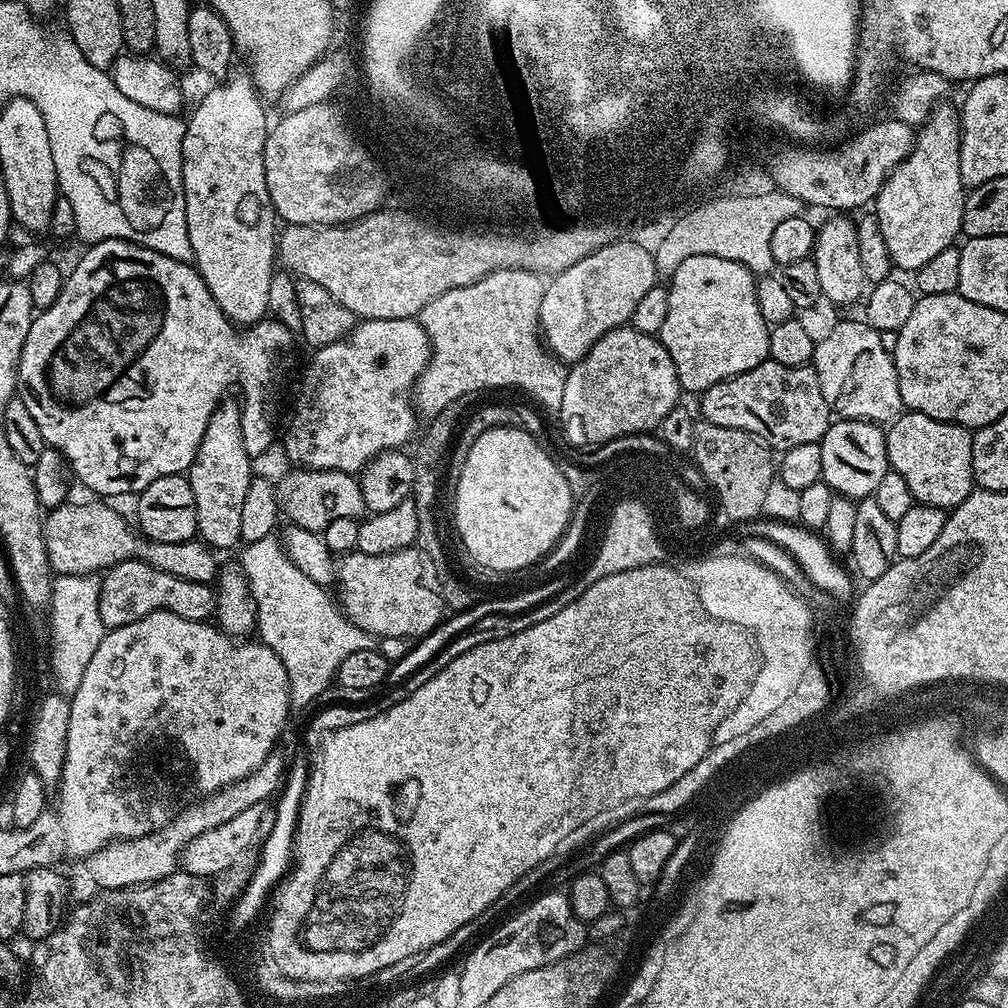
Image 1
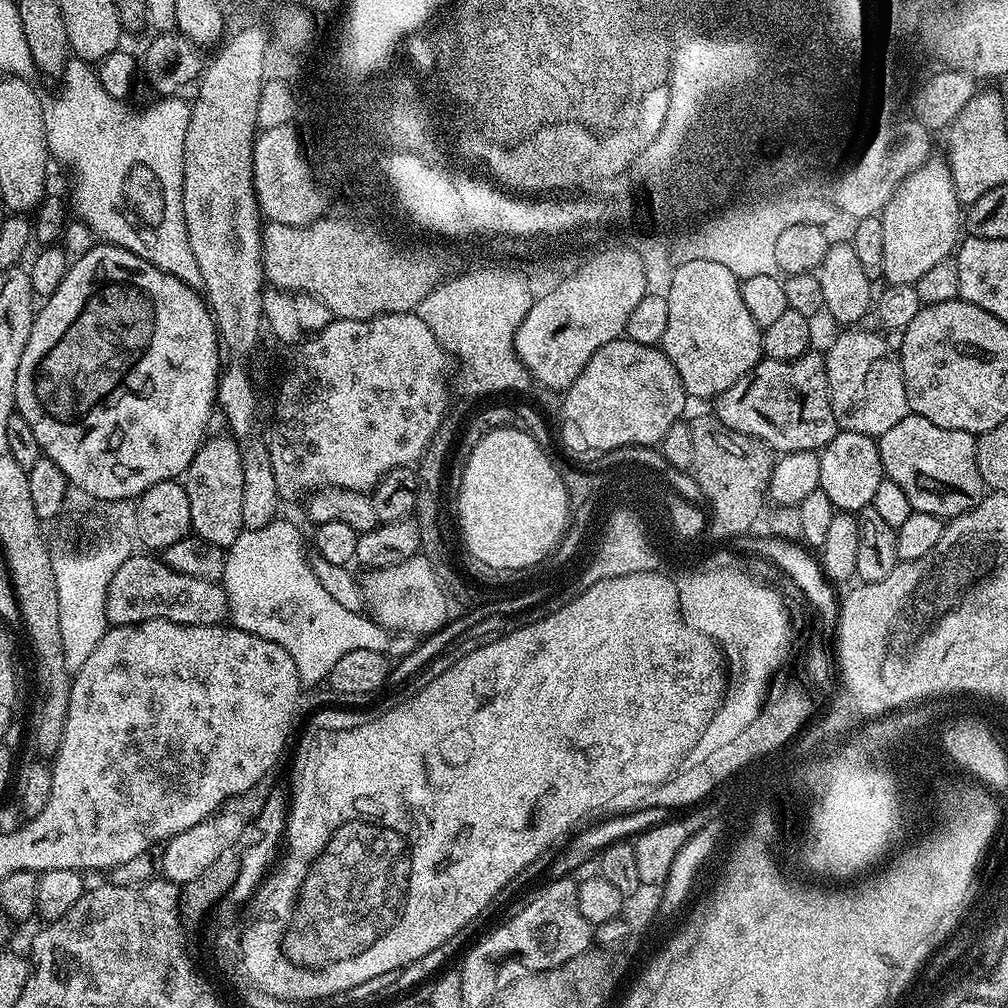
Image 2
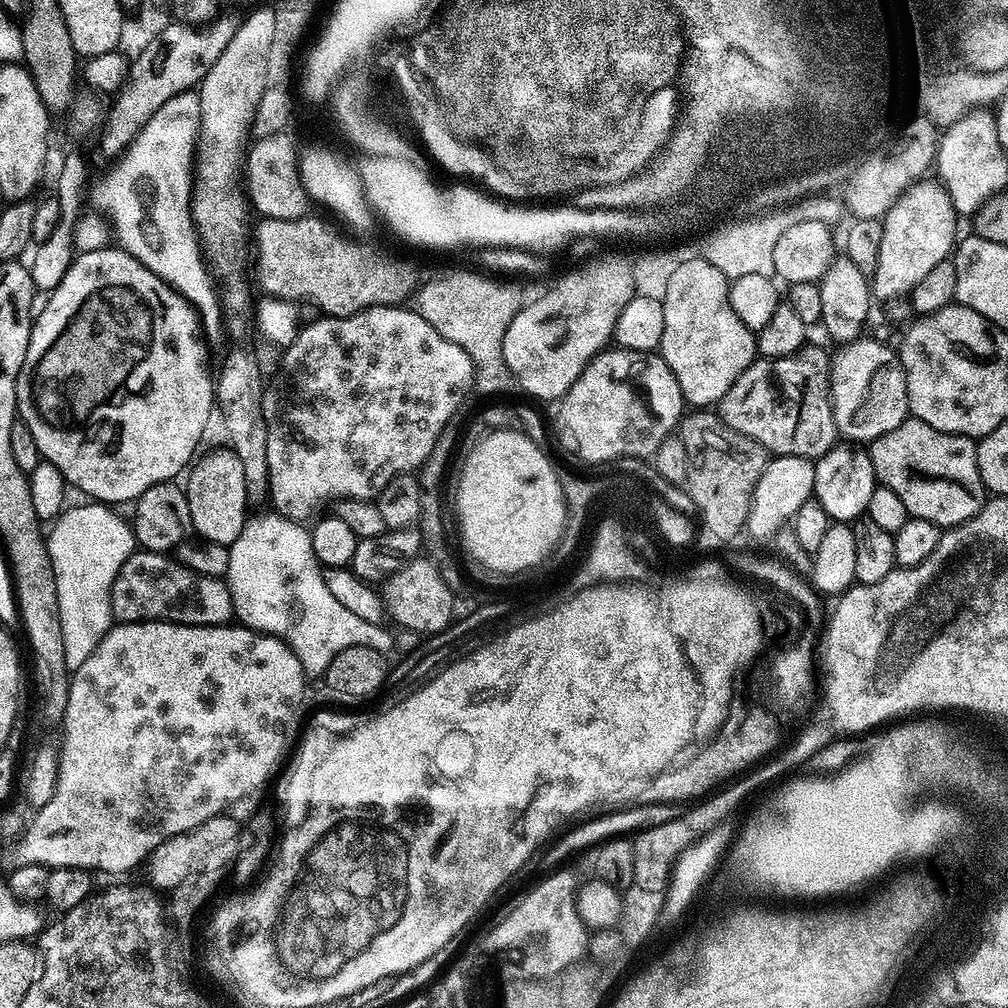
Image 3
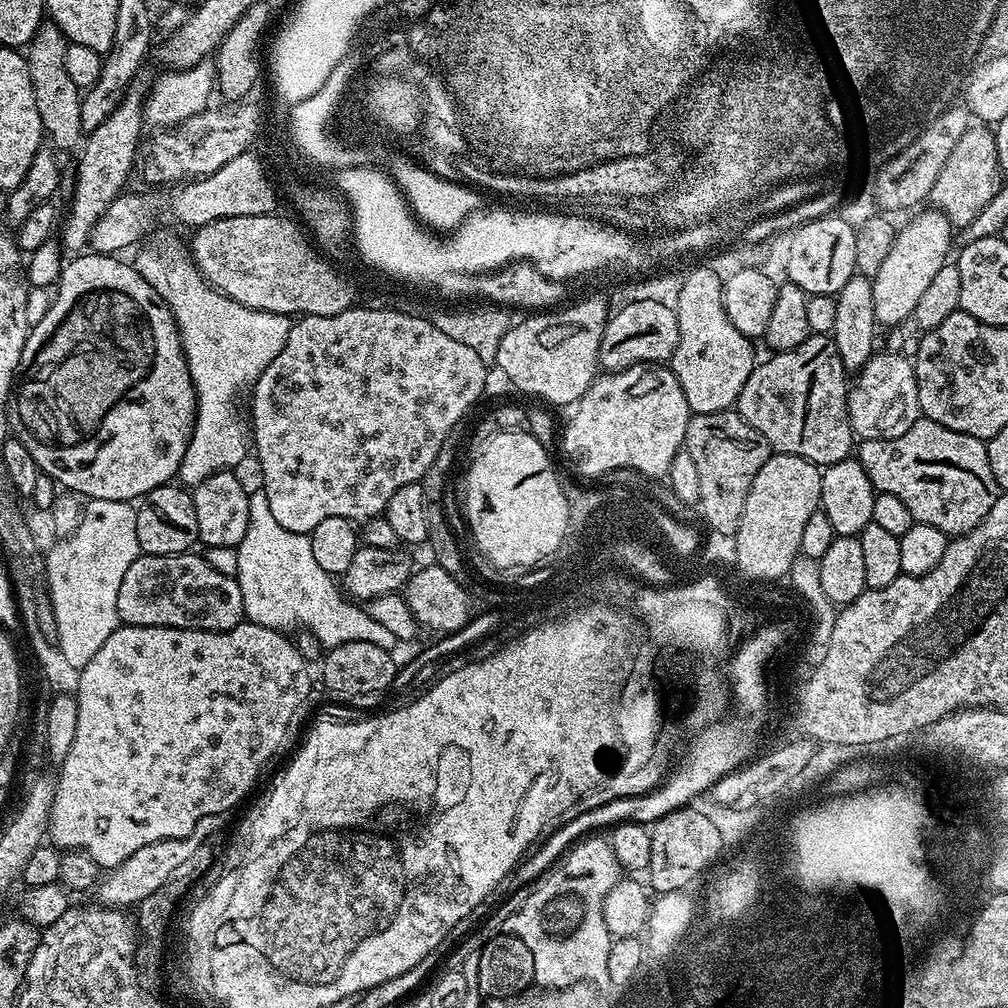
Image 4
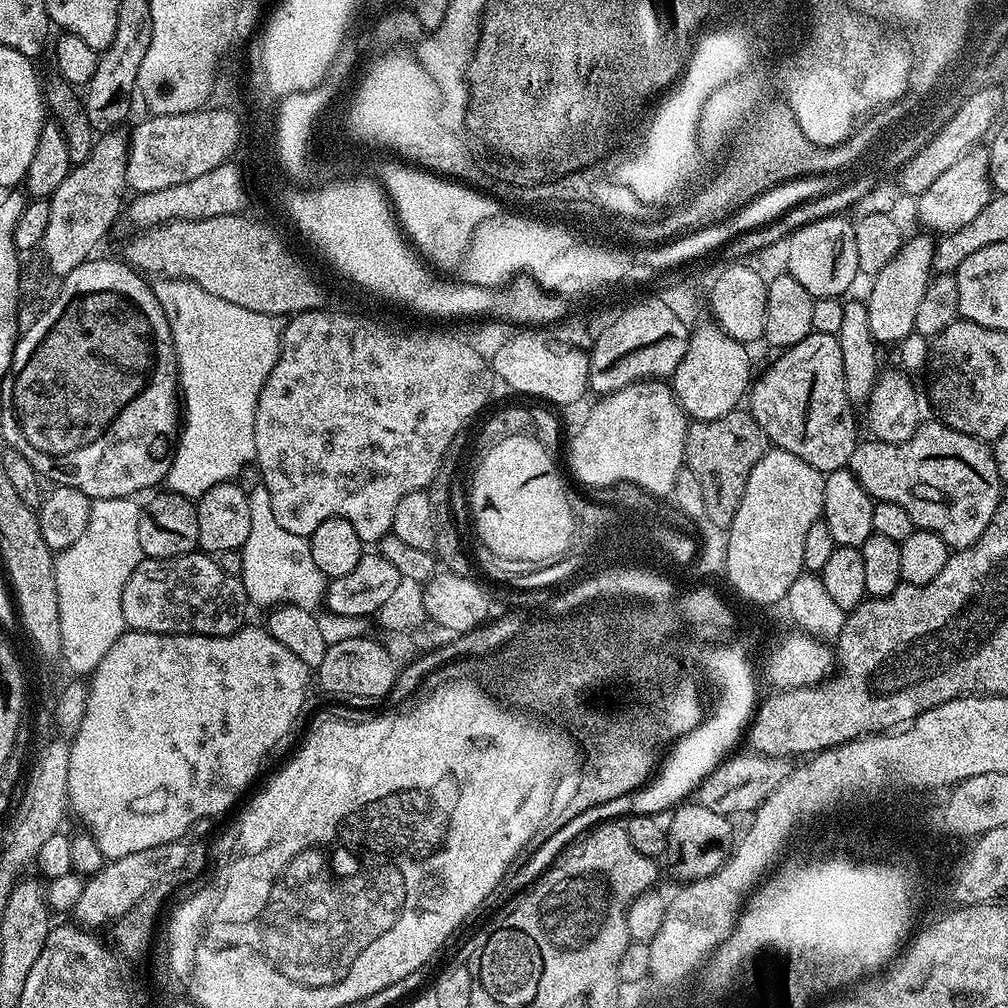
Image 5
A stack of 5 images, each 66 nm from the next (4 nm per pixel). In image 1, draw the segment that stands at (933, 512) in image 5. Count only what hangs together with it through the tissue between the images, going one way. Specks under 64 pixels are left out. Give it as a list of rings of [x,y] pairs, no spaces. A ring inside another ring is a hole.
[[[905,411],[886,428],[886,450],[891,471],[902,474],[916,503],[951,510],[974,490],[972,478],[972,432],[961,424]]]

